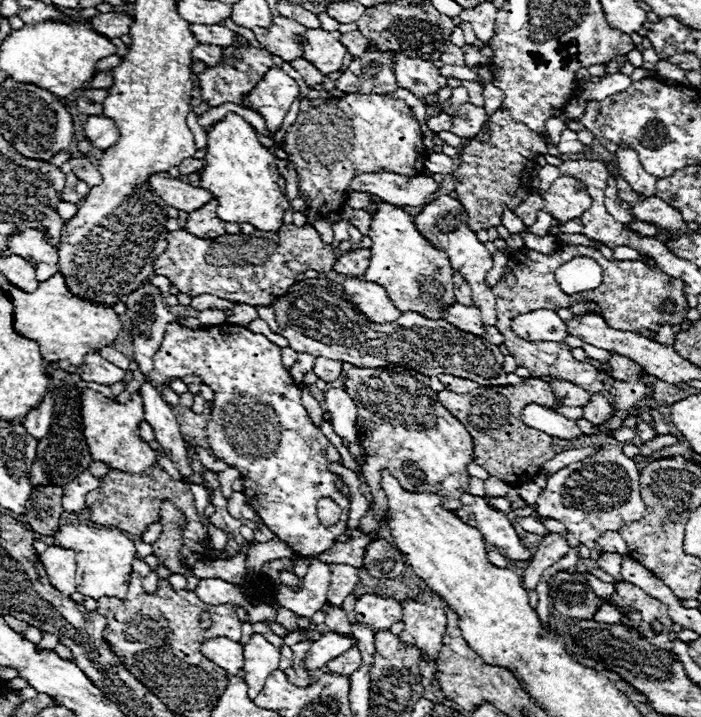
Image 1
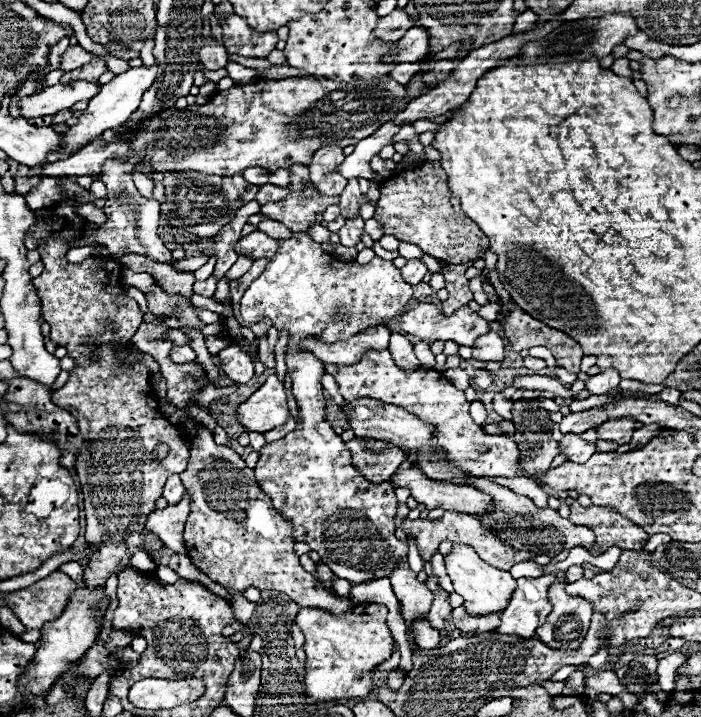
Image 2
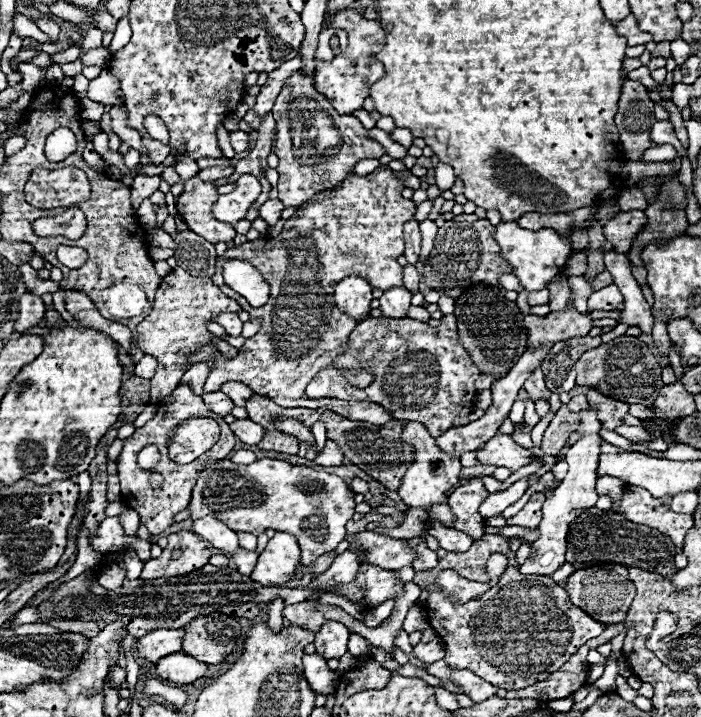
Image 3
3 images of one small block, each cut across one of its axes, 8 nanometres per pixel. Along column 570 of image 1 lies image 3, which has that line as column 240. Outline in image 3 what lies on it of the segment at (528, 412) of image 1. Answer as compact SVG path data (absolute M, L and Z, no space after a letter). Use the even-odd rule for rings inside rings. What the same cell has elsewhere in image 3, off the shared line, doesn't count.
M236 420L234 424L230 424L230 428L244 444L250 444L250 446L260 444L262 438L266 436L266 428L262 428L252 420Z

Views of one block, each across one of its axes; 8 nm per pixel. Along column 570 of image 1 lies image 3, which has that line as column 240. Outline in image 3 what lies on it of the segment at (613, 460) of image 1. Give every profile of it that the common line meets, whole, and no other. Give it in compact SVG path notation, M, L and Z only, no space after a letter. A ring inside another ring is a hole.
M222 458L208 464L196 480L196 488L192 490L188 508L192 520L200 516L214 516L216 520L222 520L224 524L228 524L228 528L232 528L238 534L250 532L258 536L264 534L266 530L292 534L302 550L304 566L310 566L322 554L332 552L344 540L346 536L344 526L354 516L354 506L320 506L320 470L308 466L292 466L288 462L272 458L262 458L252 464L234 464L230 462L230 458Z

